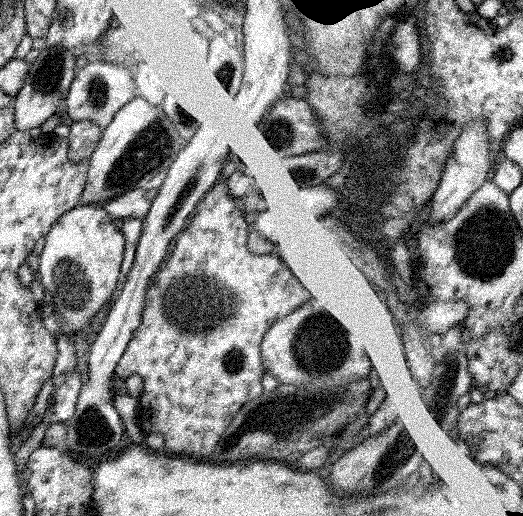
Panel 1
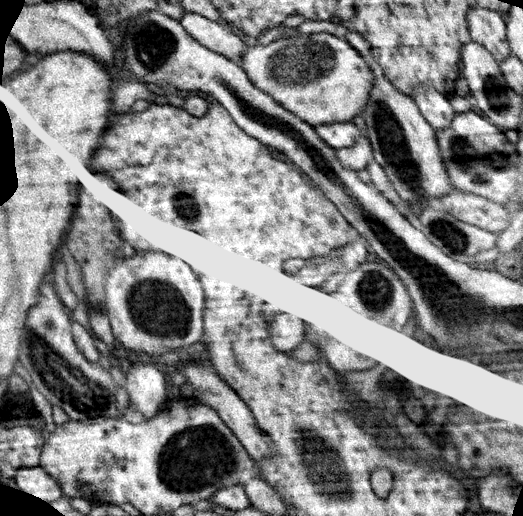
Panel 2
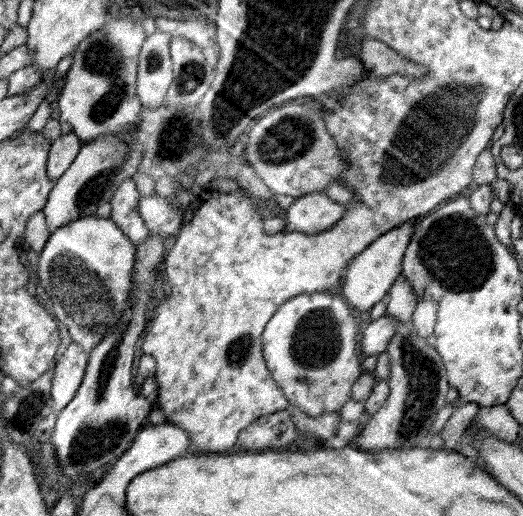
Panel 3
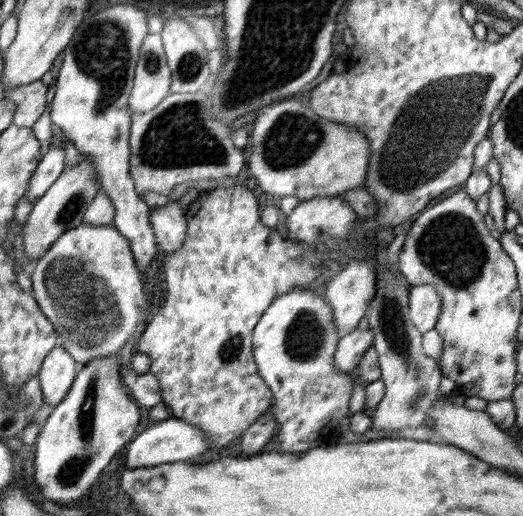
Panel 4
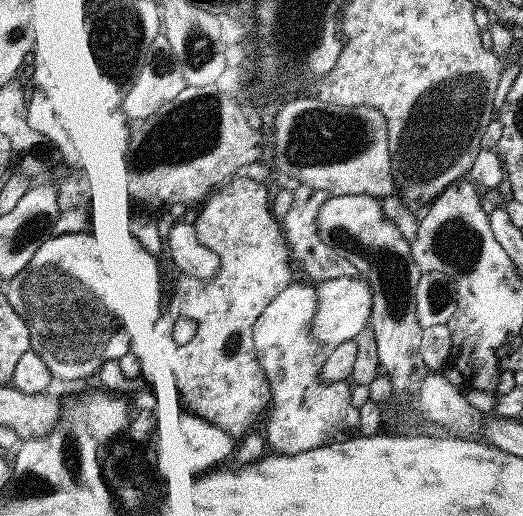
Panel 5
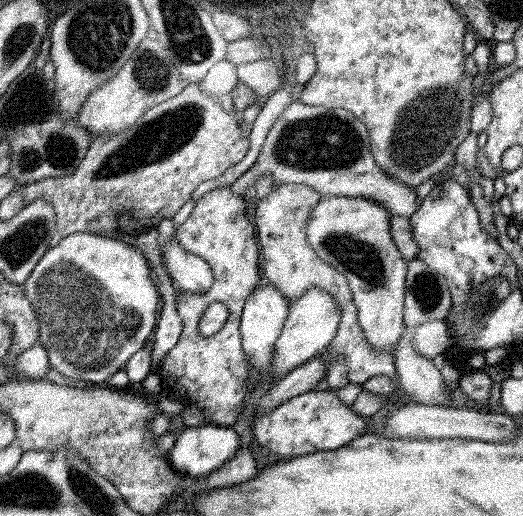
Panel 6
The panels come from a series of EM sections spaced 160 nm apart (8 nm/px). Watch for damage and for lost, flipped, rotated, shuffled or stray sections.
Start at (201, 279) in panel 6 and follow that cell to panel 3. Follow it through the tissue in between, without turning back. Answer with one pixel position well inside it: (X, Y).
(160, 215)

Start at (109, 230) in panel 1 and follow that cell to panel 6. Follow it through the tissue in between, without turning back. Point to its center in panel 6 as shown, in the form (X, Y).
(95, 305)

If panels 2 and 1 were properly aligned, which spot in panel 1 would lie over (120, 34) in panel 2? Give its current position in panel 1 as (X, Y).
(81, 474)

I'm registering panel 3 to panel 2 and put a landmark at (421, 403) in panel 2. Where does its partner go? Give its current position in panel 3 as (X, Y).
(337, 58)

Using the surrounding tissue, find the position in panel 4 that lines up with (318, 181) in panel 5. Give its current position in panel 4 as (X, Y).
(299, 185)

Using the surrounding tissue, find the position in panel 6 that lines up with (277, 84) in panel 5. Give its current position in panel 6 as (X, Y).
(262, 87)

